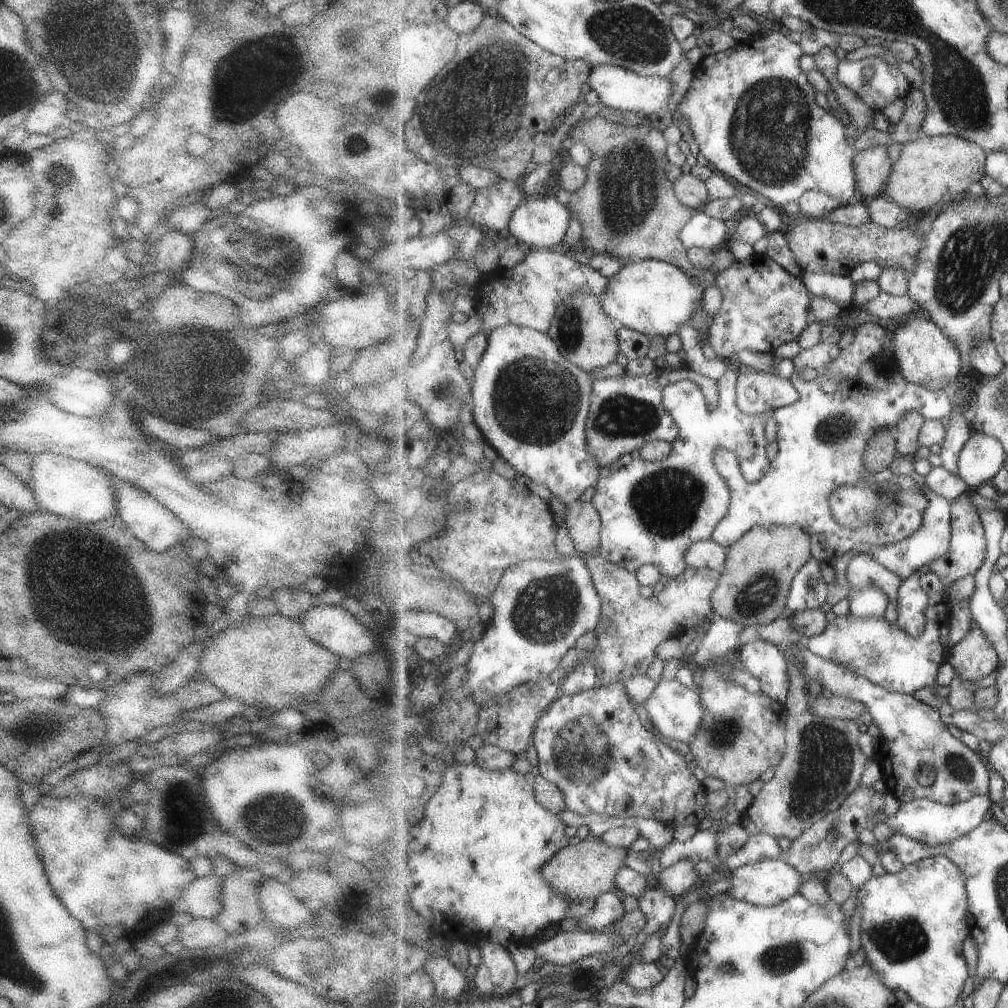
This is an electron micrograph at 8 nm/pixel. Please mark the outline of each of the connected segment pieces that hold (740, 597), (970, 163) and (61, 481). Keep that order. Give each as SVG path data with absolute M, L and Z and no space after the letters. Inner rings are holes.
M757 525L729 547L720 584L712 594L716 617L733 619L744 627L768 625L782 616L792 582L812 556L812 538L798 526Z
M923 135L915 141L905 144L900 156L889 175L883 195L894 200L906 209L925 214L945 194L956 198L964 197L970 186L979 183L986 174L988 154L985 149L966 139L955 135Z
M49 451L40 452L32 458L30 489L39 508L66 519L79 522L95 522L116 513L116 495L108 478L87 461Z

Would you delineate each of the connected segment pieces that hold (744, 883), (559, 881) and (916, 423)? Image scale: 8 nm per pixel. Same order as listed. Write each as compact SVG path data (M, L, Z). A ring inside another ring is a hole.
M761 859L759 862L750 862L732 871L730 887L727 893L730 897L754 905L773 906L799 893L806 877L794 866L779 859Z
M591 836L576 845L567 845L561 849L547 865L543 866L544 879L560 895L571 901L591 904L606 892L619 892L616 888L616 876L627 866L628 850L609 846L605 841Z
M909 411L896 424L896 449L900 456L915 458L915 452L919 450L920 432L923 425L926 423L926 418L920 413Z

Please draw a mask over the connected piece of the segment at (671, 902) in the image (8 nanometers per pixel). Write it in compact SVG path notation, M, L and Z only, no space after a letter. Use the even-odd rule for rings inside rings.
M656 887L644 892L638 900L638 908L646 916L646 924L635 939L642 945L653 932L666 929L677 910L677 898Z

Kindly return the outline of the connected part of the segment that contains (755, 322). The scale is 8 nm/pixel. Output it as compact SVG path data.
M754 253L749 258L733 263L729 269L718 272L715 285L722 294L722 305L711 320L708 340L718 358L734 364L739 350L771 354L789 341L797 341L799 334L812 321L810 308L813 295L805 283L783 268L765 253Z

